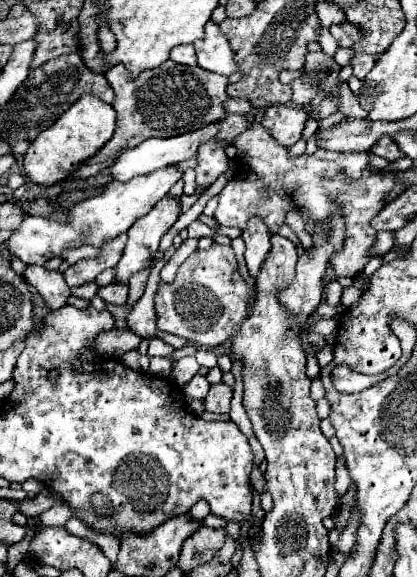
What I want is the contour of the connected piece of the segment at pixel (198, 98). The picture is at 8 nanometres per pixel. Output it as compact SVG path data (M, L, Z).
M167 60L159 68L141 72L135 80L129 80L129 72L123 66L113 66L105 76L115 90L115 100L111 106L117 112L117 128L113 138L89 162L85 162L73 178L89 178L99 170L109 168L123 150L135 148L147 138L169 138L185 134L209 122L217 122L225 114L221 104L227 98L227 78L207 72L199 66L183 66Z

